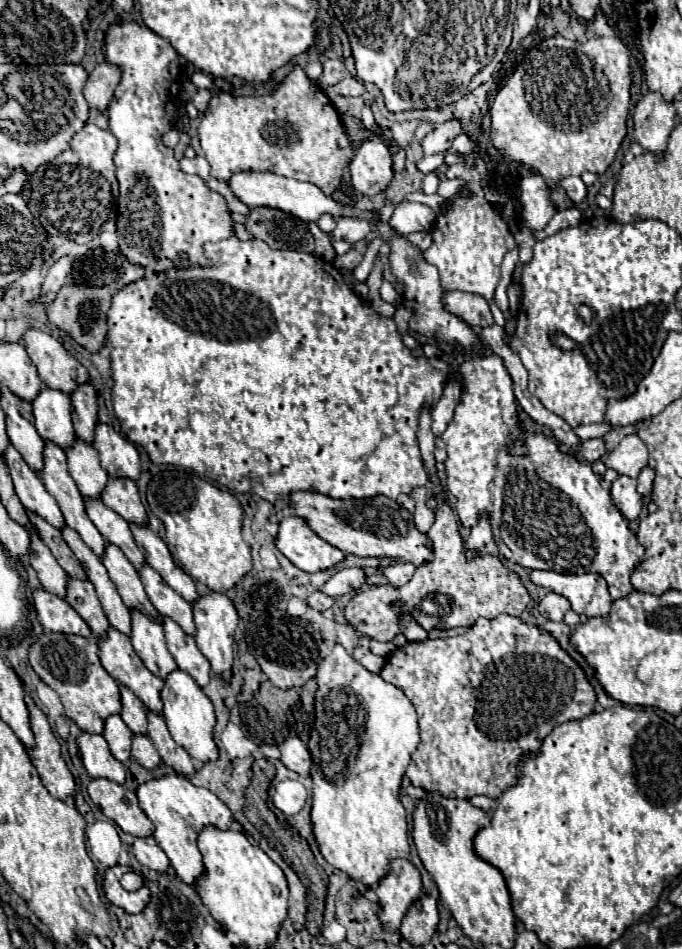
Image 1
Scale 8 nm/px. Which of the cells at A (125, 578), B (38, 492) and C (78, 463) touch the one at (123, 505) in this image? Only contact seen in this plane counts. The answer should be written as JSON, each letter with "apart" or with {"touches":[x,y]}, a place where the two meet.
{"A":"apart","B":"apart","C":{"touches":[103,487]}}

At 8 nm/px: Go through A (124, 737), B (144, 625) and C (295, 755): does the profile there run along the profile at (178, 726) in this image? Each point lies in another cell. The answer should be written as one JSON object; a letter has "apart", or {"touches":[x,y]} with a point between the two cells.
{"A":"apart","B":{"touches":[169,672]},"C":"apart"}

